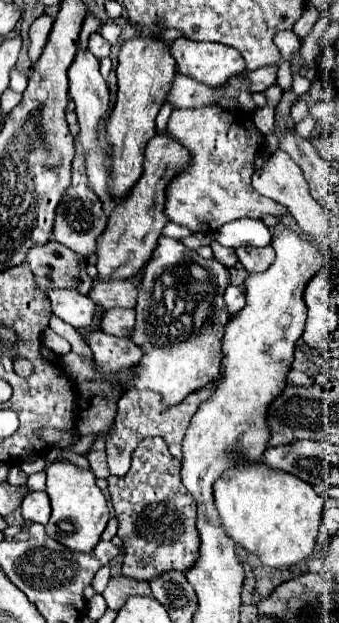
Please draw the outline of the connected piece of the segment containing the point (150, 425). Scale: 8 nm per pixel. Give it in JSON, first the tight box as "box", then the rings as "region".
{"box":[106,371,222,477],"region":[[[220,371],[218,377],[212,379],[212,383],[208,383],[204,389],[200,389],[200,391],[188,395],[182,403],[178,403],[178,405],[174,405],[174,407],[170,407],[170,409],[164,409],[164,407],[160,405],[160,401],[158,401],[160,397],[156,397],[156,393],[150,393],[150,391],[144,391],[144,393],[142,393],[142,391],[136,391],[136,389],[132,389],[132,387],[130,387],[128,391],[124,391],[124,395],[122,395],[120,401],[118,401],[118,413],[116,413],[114,431],[112,431],[112,435],[110,435],[108,443],[106,443],[110,475],[114,475],[114,477],[124,477],[124,475],[128,473],[128,469],[130,469],[130,457],[132,457],[132,451],[136,449],[138,441],[144,439],[144,437],[152,437],[152,435],[160,435],[160,437],[166,441],[170,453],[172,453],[176,459],[182,459],[180,443],[182,443],[184,433],[186,433],[188,425],[190,425],[190,419],[192,419],[192,415],[196,413],[198,405],[200,405],[202,401],[206,401],[206,399],[214,393],[214,389],[216,389],[216,385],[218,385],[220,381],[222,381],[222,371]]]}

